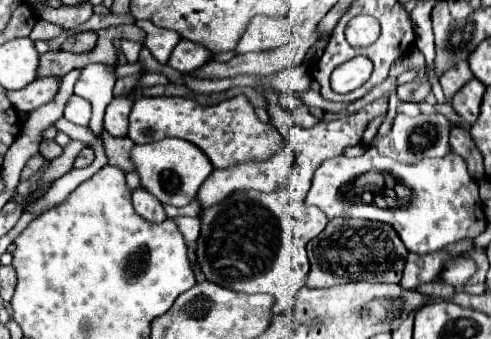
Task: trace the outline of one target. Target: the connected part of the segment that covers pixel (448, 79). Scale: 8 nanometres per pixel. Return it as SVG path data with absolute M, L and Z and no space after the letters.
M460 61L456 63L454 67L450 67L442 77L440 77L440 85L444 89L444 95L446 95L446 101L452 101L452 97L472 79L472 71L470 71L470 65L468 61Z

